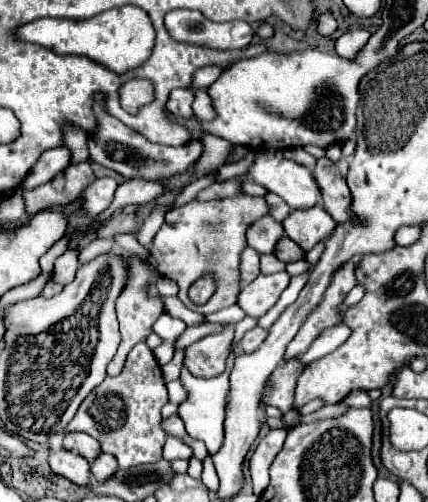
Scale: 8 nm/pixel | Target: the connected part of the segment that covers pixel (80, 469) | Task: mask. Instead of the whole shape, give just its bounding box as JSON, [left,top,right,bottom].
[49,450,91,486]

